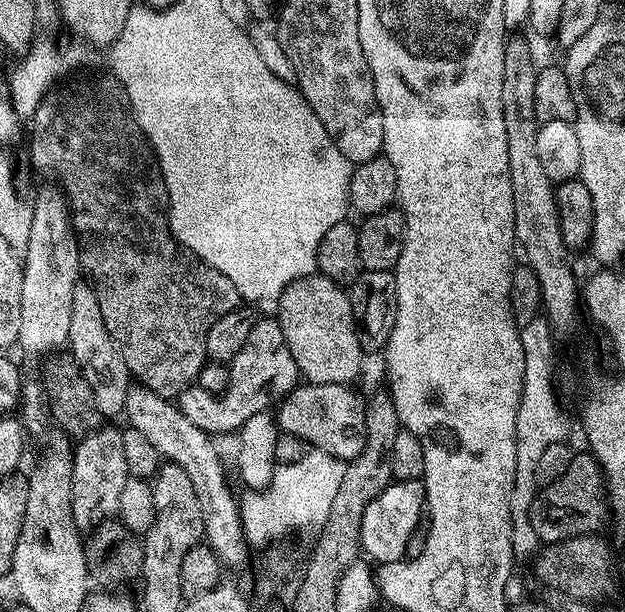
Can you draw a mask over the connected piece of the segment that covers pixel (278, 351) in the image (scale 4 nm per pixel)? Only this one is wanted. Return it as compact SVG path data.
M273 316L255 320L251 334L229 362L228 368L230 381L223 393L210 393L195 383L179 393L176 398L178 410L195 427L200 427L200 431L211 435L237 434L242 424L252 419L252 415L267 412L271 406L283 400L291 390L297 388L300 381L300 374L284 339L283 329L277 318Z

